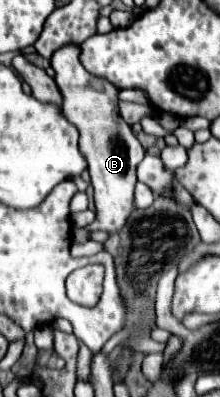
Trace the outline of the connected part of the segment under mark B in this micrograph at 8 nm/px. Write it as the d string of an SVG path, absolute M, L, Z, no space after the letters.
M63 45L51 57L51 67L55 69L55 81L63 93L63 115L79 129L79 147L89 163L93 199L95 199L95 221L87 227L89 231L121 231L133 213L133 189L137 183L135 167L145 157L145 149L133 135L131 127L121 119L117 107L119 89L107 79L91 75L83 69L79 45Z

